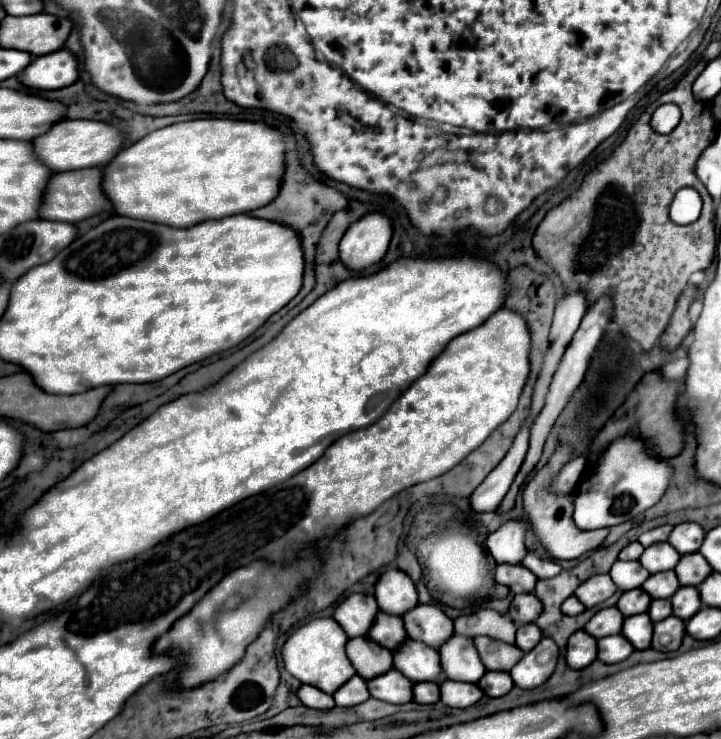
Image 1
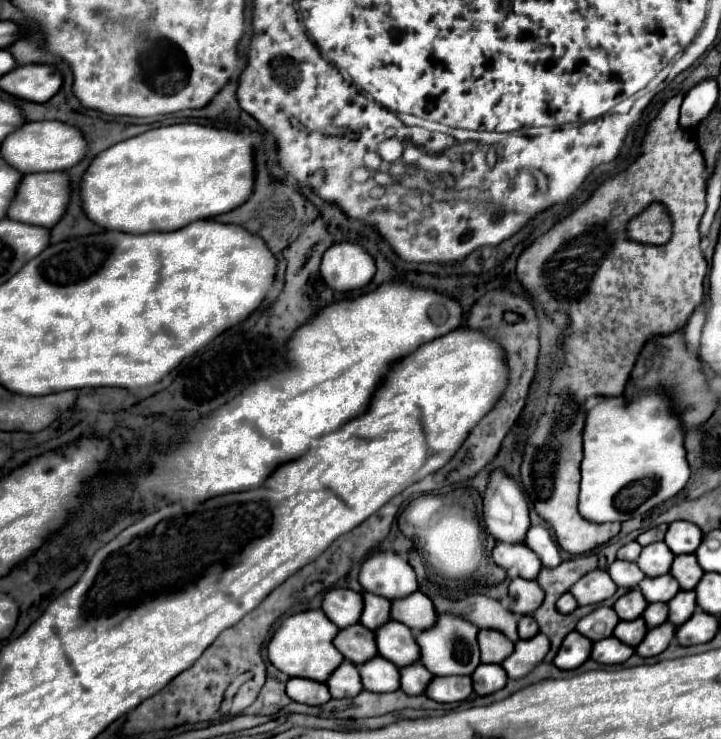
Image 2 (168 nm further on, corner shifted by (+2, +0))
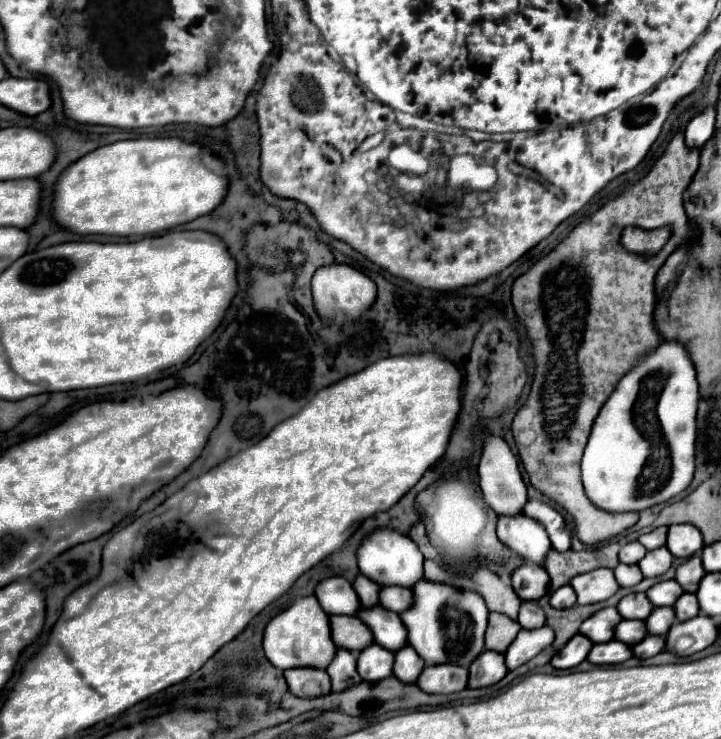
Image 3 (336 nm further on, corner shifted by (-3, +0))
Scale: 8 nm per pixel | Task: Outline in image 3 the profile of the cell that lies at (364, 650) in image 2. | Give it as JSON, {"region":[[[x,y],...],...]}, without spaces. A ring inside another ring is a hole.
{"region":[[[330,616],[330,626],[332,626],[332,640],[338,648],[358,654],[370,644],[374,644],[370,628],[356,616],[340,616],[340,618]]]}

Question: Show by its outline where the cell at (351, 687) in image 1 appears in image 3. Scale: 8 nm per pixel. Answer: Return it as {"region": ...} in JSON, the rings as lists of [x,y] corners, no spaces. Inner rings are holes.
{"region":[[[338,650],[336,658],[332,664],[326,668],[330,680],[332,680],[332,690],[342,692],[352,686],[358,686],[362,682],[358,670],[356,670],[356,658],[348,650]]]}

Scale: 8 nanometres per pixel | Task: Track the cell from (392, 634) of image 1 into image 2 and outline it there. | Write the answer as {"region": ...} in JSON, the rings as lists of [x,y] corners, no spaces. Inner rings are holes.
{"region":[[[363,590],[363,612],[359,622],[371,630],[377,630],[381,624],[387,622],[389,608],[391,608],[391,602],[387,598],[379,598],[377,594]]]}

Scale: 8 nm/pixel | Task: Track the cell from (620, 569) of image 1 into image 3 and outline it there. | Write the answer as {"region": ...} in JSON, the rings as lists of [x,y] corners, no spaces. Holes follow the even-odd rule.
{"region":[[[618,564],[614,568],[614,574],[616,574],[616,580],[620,586],[636,586],[638,582],[644,580],[644,576],[636,564]]]}

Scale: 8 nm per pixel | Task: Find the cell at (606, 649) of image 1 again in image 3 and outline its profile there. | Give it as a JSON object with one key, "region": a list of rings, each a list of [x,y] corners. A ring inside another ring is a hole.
{"region":[[[610,640],[610,642],[604,642],[604,644],[594,644],[590,654],[588,654],[588,662],[612,666],[612,664],[622,664],[632,656],[634,656],[632,650],[624,642]]]}

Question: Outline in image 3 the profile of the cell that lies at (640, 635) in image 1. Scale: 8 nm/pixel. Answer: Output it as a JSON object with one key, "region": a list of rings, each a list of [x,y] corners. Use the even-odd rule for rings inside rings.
{"region":[[[622,620],[616,626],[616,640],[628,644],[628,646],[636,646],[636,642],[644,640],[644,636],[648,634],[646,624],[642,620]]]}

